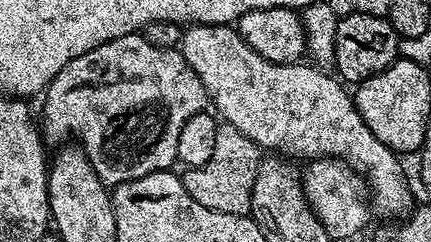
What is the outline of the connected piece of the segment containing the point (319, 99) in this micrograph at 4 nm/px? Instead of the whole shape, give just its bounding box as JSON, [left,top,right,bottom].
[181,25,412,219]

